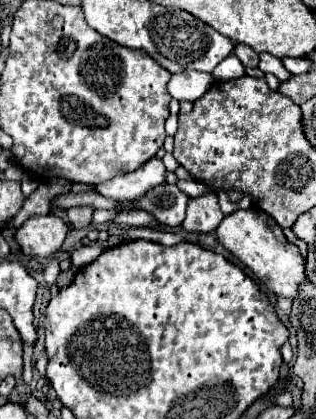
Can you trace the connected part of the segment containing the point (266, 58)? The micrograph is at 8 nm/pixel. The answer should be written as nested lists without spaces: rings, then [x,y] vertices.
[[[261,53],[259,57],[261,57],[261,61],[259,61],[259,69],[261,69],[263,73],[273,73],[279,81],[285,81],[285,79],[291,77],[291,73],[283,67],[283,63],[281,63],[279,57],[269,55],[269,53]]]

